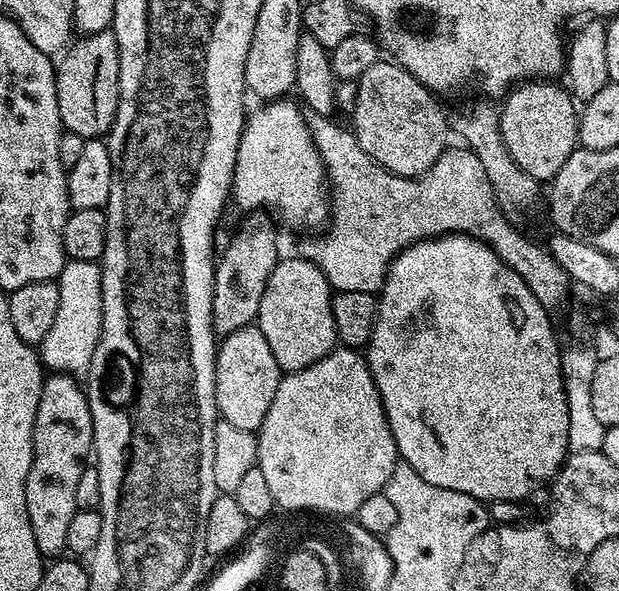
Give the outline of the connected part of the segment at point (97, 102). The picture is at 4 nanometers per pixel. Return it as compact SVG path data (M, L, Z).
M110 30L95 32L89 36L81 35L79 39L59 57L56 64L58 114L61 125L67 131L85 138L100 138L112 129L118 110L120 97L118 42Z

